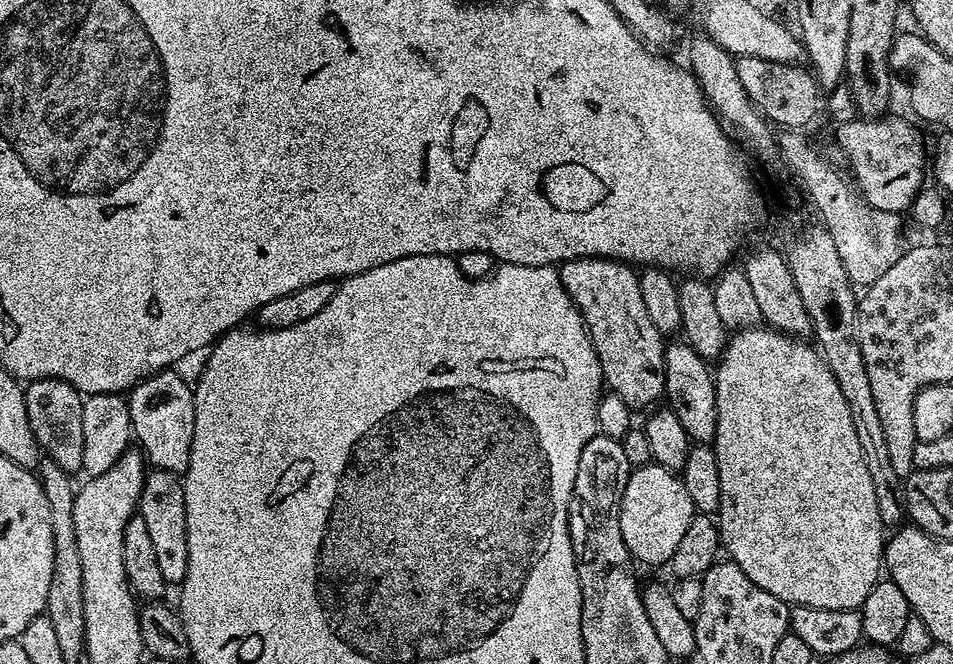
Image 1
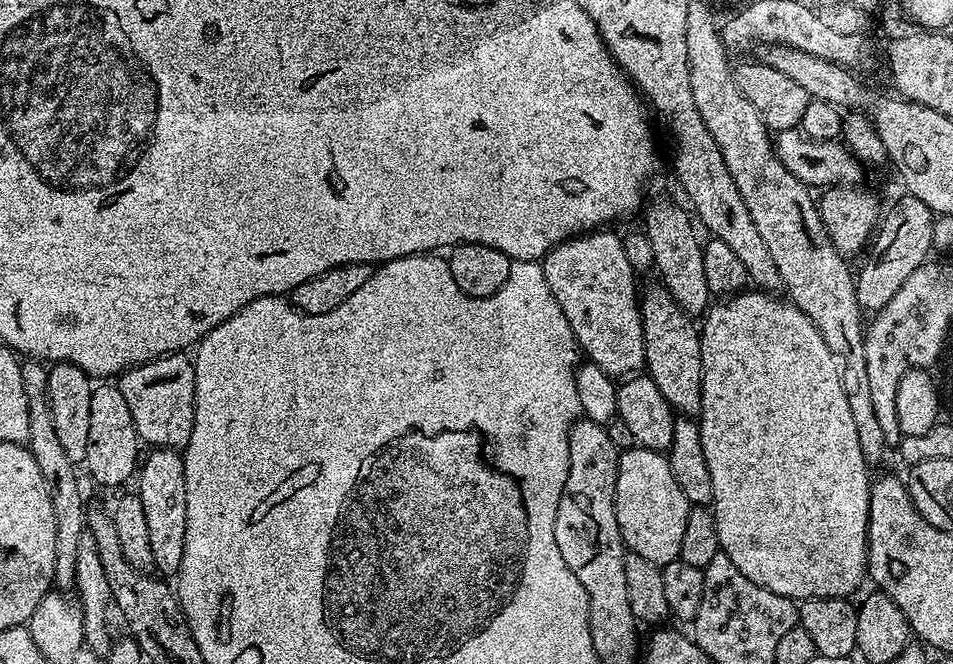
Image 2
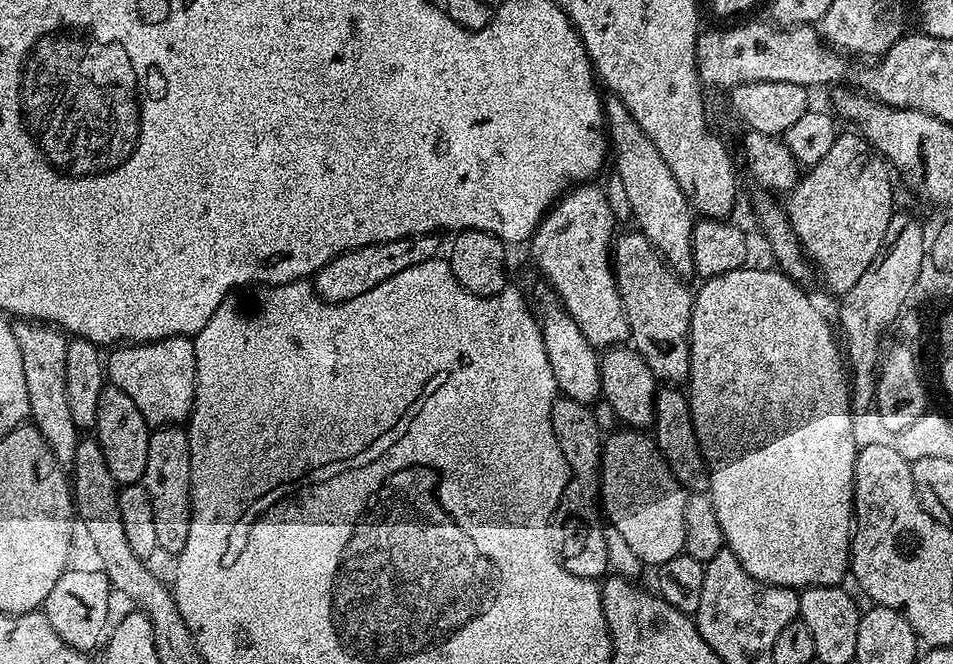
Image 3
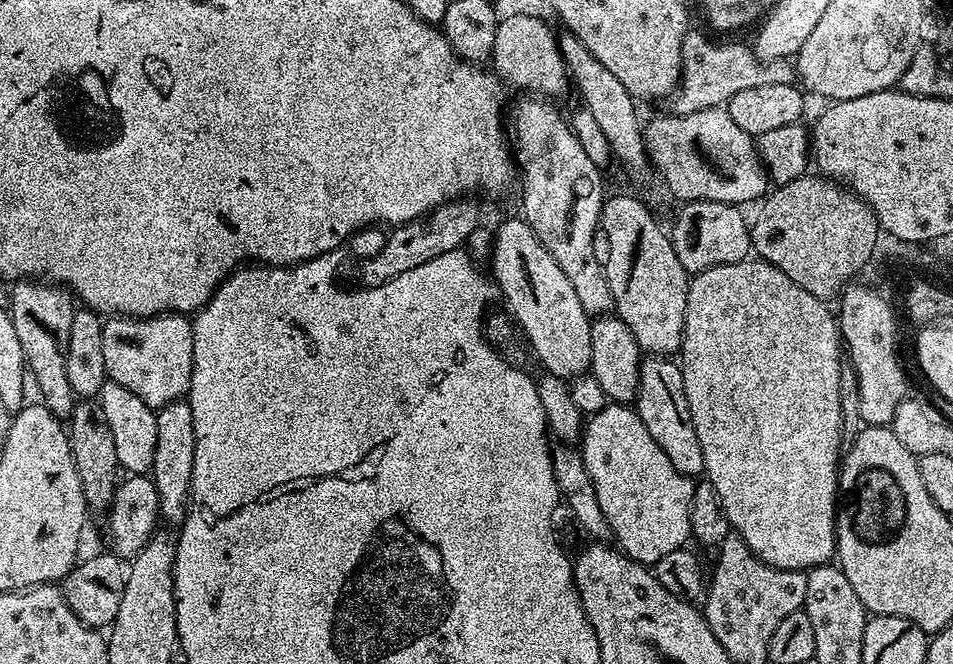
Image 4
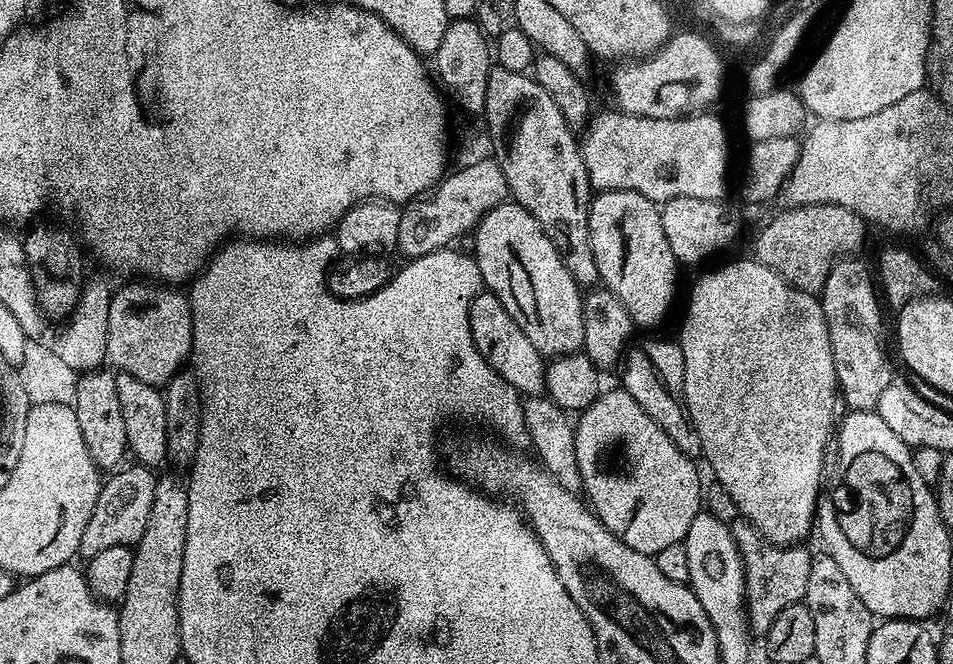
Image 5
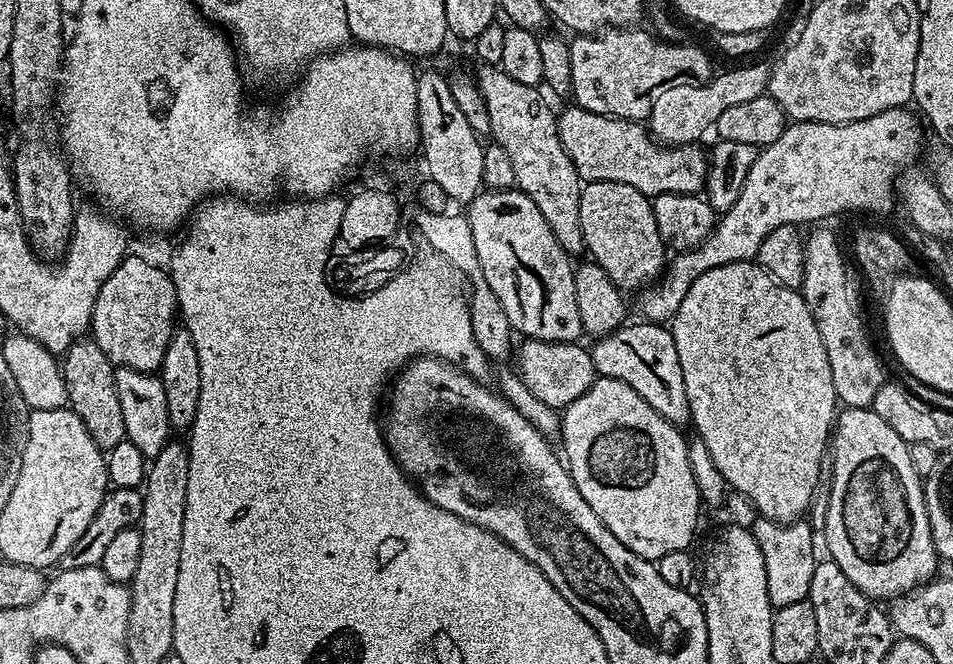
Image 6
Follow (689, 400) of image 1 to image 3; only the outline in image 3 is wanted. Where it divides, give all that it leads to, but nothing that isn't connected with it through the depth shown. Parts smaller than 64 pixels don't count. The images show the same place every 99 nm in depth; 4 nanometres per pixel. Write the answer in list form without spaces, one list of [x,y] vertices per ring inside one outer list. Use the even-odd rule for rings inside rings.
[[[638,230],[621,231],[614,240],[614,271],[618,294],[628,319],[628,334],[631,347],[650,366],[657,381],[680,386],[688,379],[690,370],[690,318],[692,317],[693,289],[687,288],[685,281],[668,269],[668,263],[650,246],[650,242]]]

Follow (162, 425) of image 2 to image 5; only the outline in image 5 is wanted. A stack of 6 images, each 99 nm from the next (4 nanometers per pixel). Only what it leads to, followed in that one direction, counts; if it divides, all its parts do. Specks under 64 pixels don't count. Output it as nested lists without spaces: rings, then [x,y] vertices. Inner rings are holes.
[[[128,283],[132,284],[117,287],[112,293],[106,318],[106,360],[117,373],[163,389],[192,355],[192,301],[172,286]]]

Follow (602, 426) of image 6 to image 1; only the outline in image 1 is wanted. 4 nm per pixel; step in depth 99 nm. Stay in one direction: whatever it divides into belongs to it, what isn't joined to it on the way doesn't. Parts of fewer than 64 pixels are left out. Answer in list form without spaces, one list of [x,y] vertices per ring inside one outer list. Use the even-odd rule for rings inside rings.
[[[655,462],[629,471],[620,503],[620,525],[622,538],[633,561],[667,565],[695,515],[697,511],[694,502],[690,494],[686,494],[686,486],[677,473]]]

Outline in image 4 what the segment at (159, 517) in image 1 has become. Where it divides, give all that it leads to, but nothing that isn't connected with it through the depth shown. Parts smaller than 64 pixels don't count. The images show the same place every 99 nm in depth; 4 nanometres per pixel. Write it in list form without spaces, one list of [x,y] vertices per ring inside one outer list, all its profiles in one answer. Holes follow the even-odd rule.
[[[181,398],[159,408],[156,412],[156,425],[158,442],[154,442],[154,462],[150,475],[158,490],[160,520],[180,526],[188,517],[194,474],[194,414],[187,399]]]

